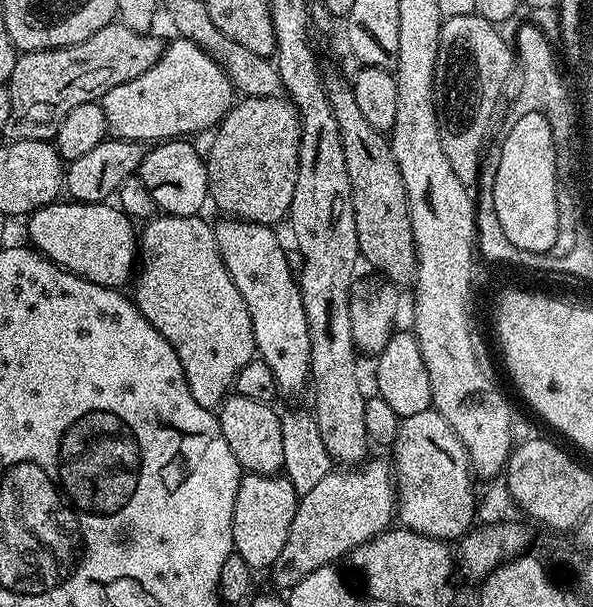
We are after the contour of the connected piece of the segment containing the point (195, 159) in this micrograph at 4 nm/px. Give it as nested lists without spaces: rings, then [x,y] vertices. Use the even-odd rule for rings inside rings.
[[[165,140],[153,145],[145,153],[138,176],[150,192],[157,207],[165,214],[196,216],[201,213],[204,201],[209,201],[208,168],[205,159],[188,140]]]

